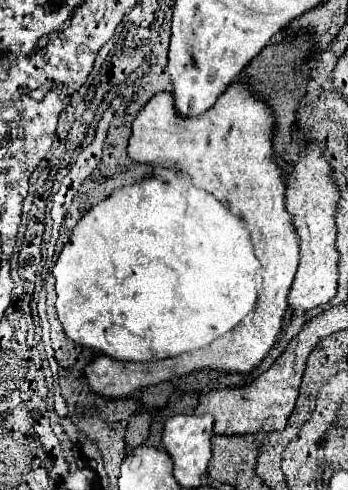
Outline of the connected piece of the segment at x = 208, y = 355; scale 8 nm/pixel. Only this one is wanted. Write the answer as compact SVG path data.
M236 80L226 88L226 92L216 100L216 104L210 110L206 110L204 114L200 114L196 118L186 118L176 112L172 92L158 92L144 104L144 108L134 118L132 136L130 136L126 150L134 162L176 170L180 174L184 172L186 176L190 176L190 180L196 188L202 188L210 194L214 194L222 204L226 204L226 208L230 208L236 216L240 216L254 238L254 248L260 258L262 276L258 276L258 300L256 300L254 310L238 324L238 328L230 330L226 336L214 340L206 348L186 352L182 356L174 356L174 358L166 358L166 360L146 362L146 364L118 362L110 356L98 356L86 368L86 378L90 382L90 388L102 396L124 398L138 388L160 384L174 376L184 376L184 374L190 374L190 372L202 370L202 368L216 368L216 370L226 370L226 372L248 374L254 366L258 366L264 360L264 356L272 348L272 344L282 328L282 316L288 306L286 298L288 298L288 292L290 292L290 286L292 286L292 280L296 276L298 262L300 262L300 240L298 240L298 234L294 232L296 230L294 224L290 224L292 214L286 210L286 204L284 204L284 190L286 190L284 170L274 160L274 110L272 110L272 106L266 104L266 100L262 100L260 96L254 96L250 84Z

